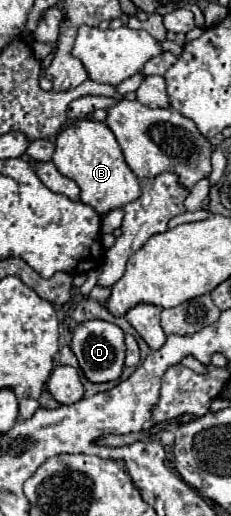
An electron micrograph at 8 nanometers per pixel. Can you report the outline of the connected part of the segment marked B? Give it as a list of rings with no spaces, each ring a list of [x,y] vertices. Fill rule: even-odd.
[[[83,118],[65,126],[55,140],[53,164],[63,176],[77,182],[81,188],[81,202],[89,204],[99,214],[121,208],[141,194],[139,178],[127,166],[123,152],[105,122]]]

